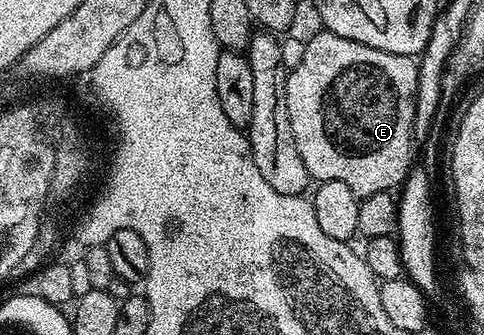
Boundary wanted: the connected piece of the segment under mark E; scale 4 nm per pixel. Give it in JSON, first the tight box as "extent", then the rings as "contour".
{"extent":[286,32,419,199],"contour":[[[319,32],[304,44],[304,55],[298,63],[298,68],[289,70],[288,83],[286,84],[286,108],[290,112],[290,128],[294,132],[294,144],[298,144],[298,153],[302,155],[302,164],[306,164],[306,172],[309,179],[317,183],[329,182],[330,180],[342,180],[342,184],[350,187],[350,192],[358,199],[366,196],[374,196],[374,192],[383,190],[395,191],[404,184],[408,171],[414,165],[412,150],[412,125],[415,118],[416,89],[419,86],[419,68],[417,59],[410,54],[395,54],[394,52],[382,52],[378,48],[370,48],[366,44],[358,44],[354,40],[346,40],[337,34]]]}

